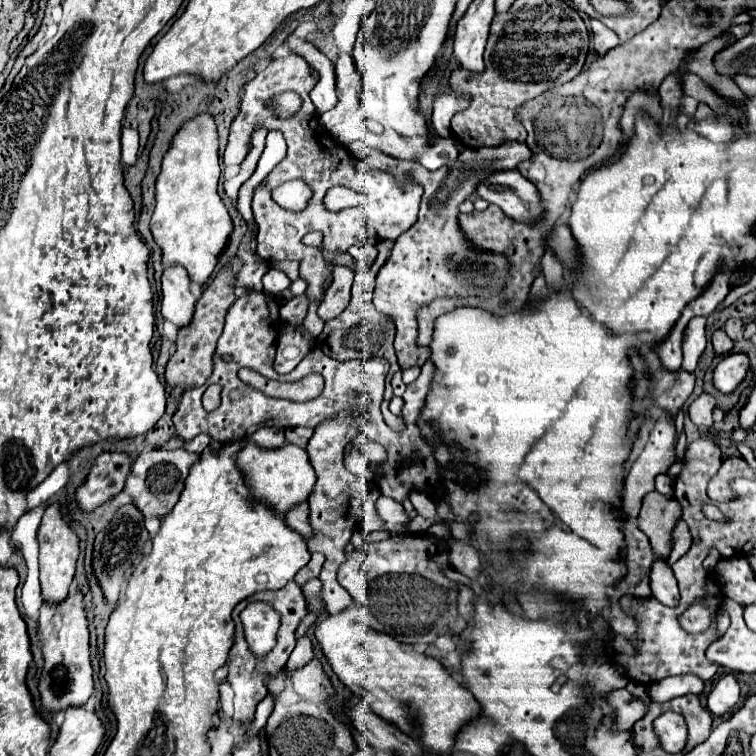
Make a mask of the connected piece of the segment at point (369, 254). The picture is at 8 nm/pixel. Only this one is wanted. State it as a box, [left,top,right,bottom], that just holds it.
[351,242,377,272]

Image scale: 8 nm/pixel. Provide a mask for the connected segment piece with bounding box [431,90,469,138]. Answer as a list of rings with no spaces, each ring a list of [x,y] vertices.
[[[453,90],[451,92],[441,92],[435,102],[433,102],[433,128],[435,132],[441,136],[441,138],[453,138],[453,132],[449,128],[451,124],[451,116],[459,110],[465,108],[465,104],[469,104],[469,100],[461,98],[459,94],[455,94]]]

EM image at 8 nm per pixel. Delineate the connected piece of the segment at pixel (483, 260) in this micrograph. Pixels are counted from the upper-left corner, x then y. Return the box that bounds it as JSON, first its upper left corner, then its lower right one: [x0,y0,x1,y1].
[357,140,531,396]

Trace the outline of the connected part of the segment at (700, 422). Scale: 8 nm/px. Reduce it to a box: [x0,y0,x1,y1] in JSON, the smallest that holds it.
[689,394,715,430]

